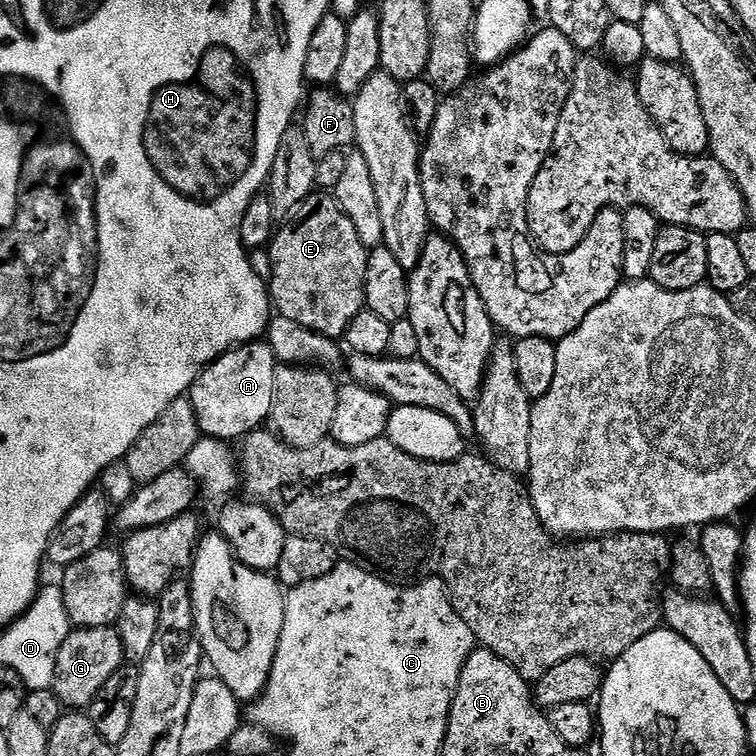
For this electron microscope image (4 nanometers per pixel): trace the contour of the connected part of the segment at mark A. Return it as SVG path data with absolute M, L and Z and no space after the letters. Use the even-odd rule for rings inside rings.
M253 342L232 349L204 369L190 389L201 433L216 440L236 442L257 431L267 421L272 409L277 367L278 361L271 346L267 342Z

